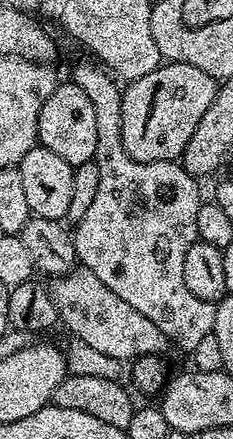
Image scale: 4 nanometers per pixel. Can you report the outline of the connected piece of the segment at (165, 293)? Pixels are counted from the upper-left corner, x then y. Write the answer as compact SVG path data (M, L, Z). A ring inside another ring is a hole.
M98 61L79 62L69 74L81 92L93 104L93 117L97 123L97 152L93 161L97 164L97 196L89 204L85 216L74 223L75 256L78 265L89 268L105 288L109 288L121 300L125 300L141 316L153 320L161 332L165 332L172 347L180 346L185 352L196 348L205 336L215 329L216 303L201 300L185 288L185 252L197 241L197 212L201 205L196 175L191 174L178 161L138 162L123 147L123 90L120 83Z

